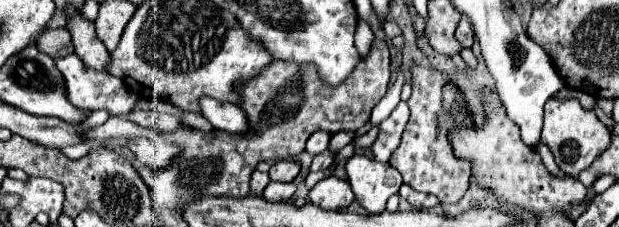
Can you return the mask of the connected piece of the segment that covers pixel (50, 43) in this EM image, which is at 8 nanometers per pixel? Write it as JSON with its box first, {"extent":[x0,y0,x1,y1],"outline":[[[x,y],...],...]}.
{"extent":[36,29,74,59],"outline":[[[48,29],[44,39],[40,39],[40,43],[36,43],[36,47],[40,53],[44,53],[52,59],[60,59],[60,57],[74,53],[74,45],[72,45],[68,29]]]}

